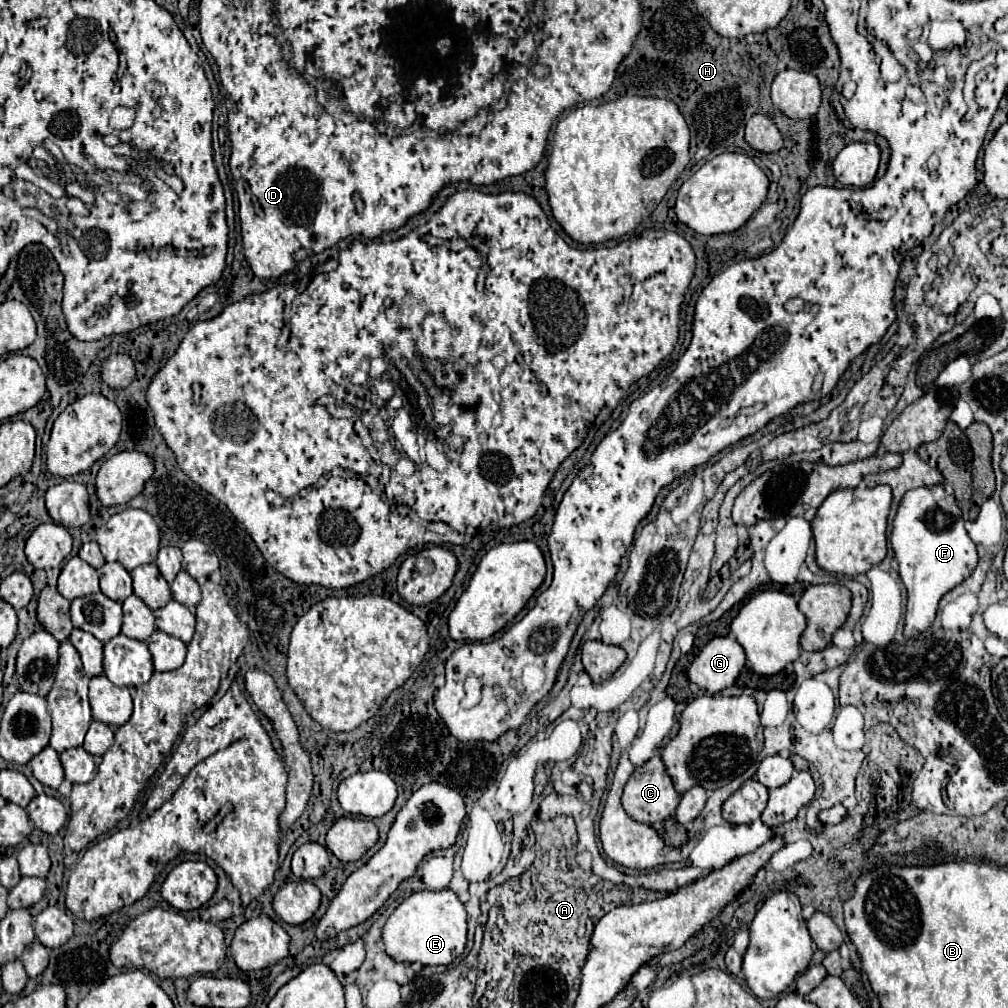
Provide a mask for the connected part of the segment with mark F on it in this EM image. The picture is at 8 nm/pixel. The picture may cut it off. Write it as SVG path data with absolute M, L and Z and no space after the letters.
M942 485L918 487L904 495L894 519L890 545L900 565L900 579L908 593L904 637L910 639L932 627L940 599L972 575L978 563L978 551L964 529L964 519L956 499L948 495Z

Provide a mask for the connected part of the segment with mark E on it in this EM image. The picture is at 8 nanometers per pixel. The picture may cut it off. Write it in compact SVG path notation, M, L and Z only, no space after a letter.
M418 891L404 899L388 917L382 939L386 953L398 963L450 965L466 947L466 911L454 891Z

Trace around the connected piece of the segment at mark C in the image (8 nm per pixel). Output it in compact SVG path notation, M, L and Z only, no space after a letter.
M658 751L642 767L636 767L636 771L632 773L632 777L628 779L628 785L626 785L624 795L622 795L622 805L624 805L626 813L632 819L642 821L642 823L648 823L648 825L656 825L656 823L666 821L668 817L672 817L676 813L676 807L680 803L680 797L682 795L674 789L674 783L670 779L670 775L666 773L664 761L662 761L660 751Z

